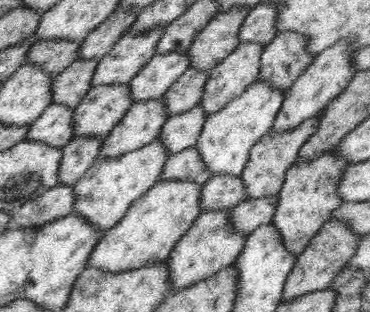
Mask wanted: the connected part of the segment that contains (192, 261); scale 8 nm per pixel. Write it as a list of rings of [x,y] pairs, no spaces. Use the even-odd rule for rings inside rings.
[[[221,208],[218,211],[202,213],[181,238],[181,241],[175,244],[175,248],[166,258],[169,266],[169,282],[173,289],[171,294],[213,276],[219,269],[227,265],[233,265],[244,248],[247,235],[245,232],[237,232],[229,216],[232,216],[232,208]]]

